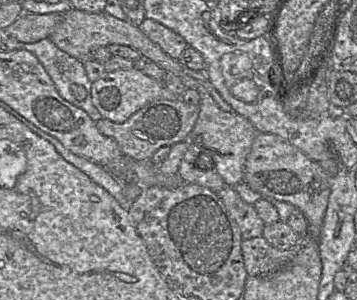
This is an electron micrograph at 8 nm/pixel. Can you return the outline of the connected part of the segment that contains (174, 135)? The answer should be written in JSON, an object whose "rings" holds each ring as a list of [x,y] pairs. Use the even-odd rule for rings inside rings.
{"rings":[[[182,99],[153,100],[134,113],[124,123],[112,122],[101,118],[96,121],[97,129],[114,139],[121,151],[134,160],[148,160],[163,146],[172,146],[189,139],[200,111],[199,105],[189,105]]]}

